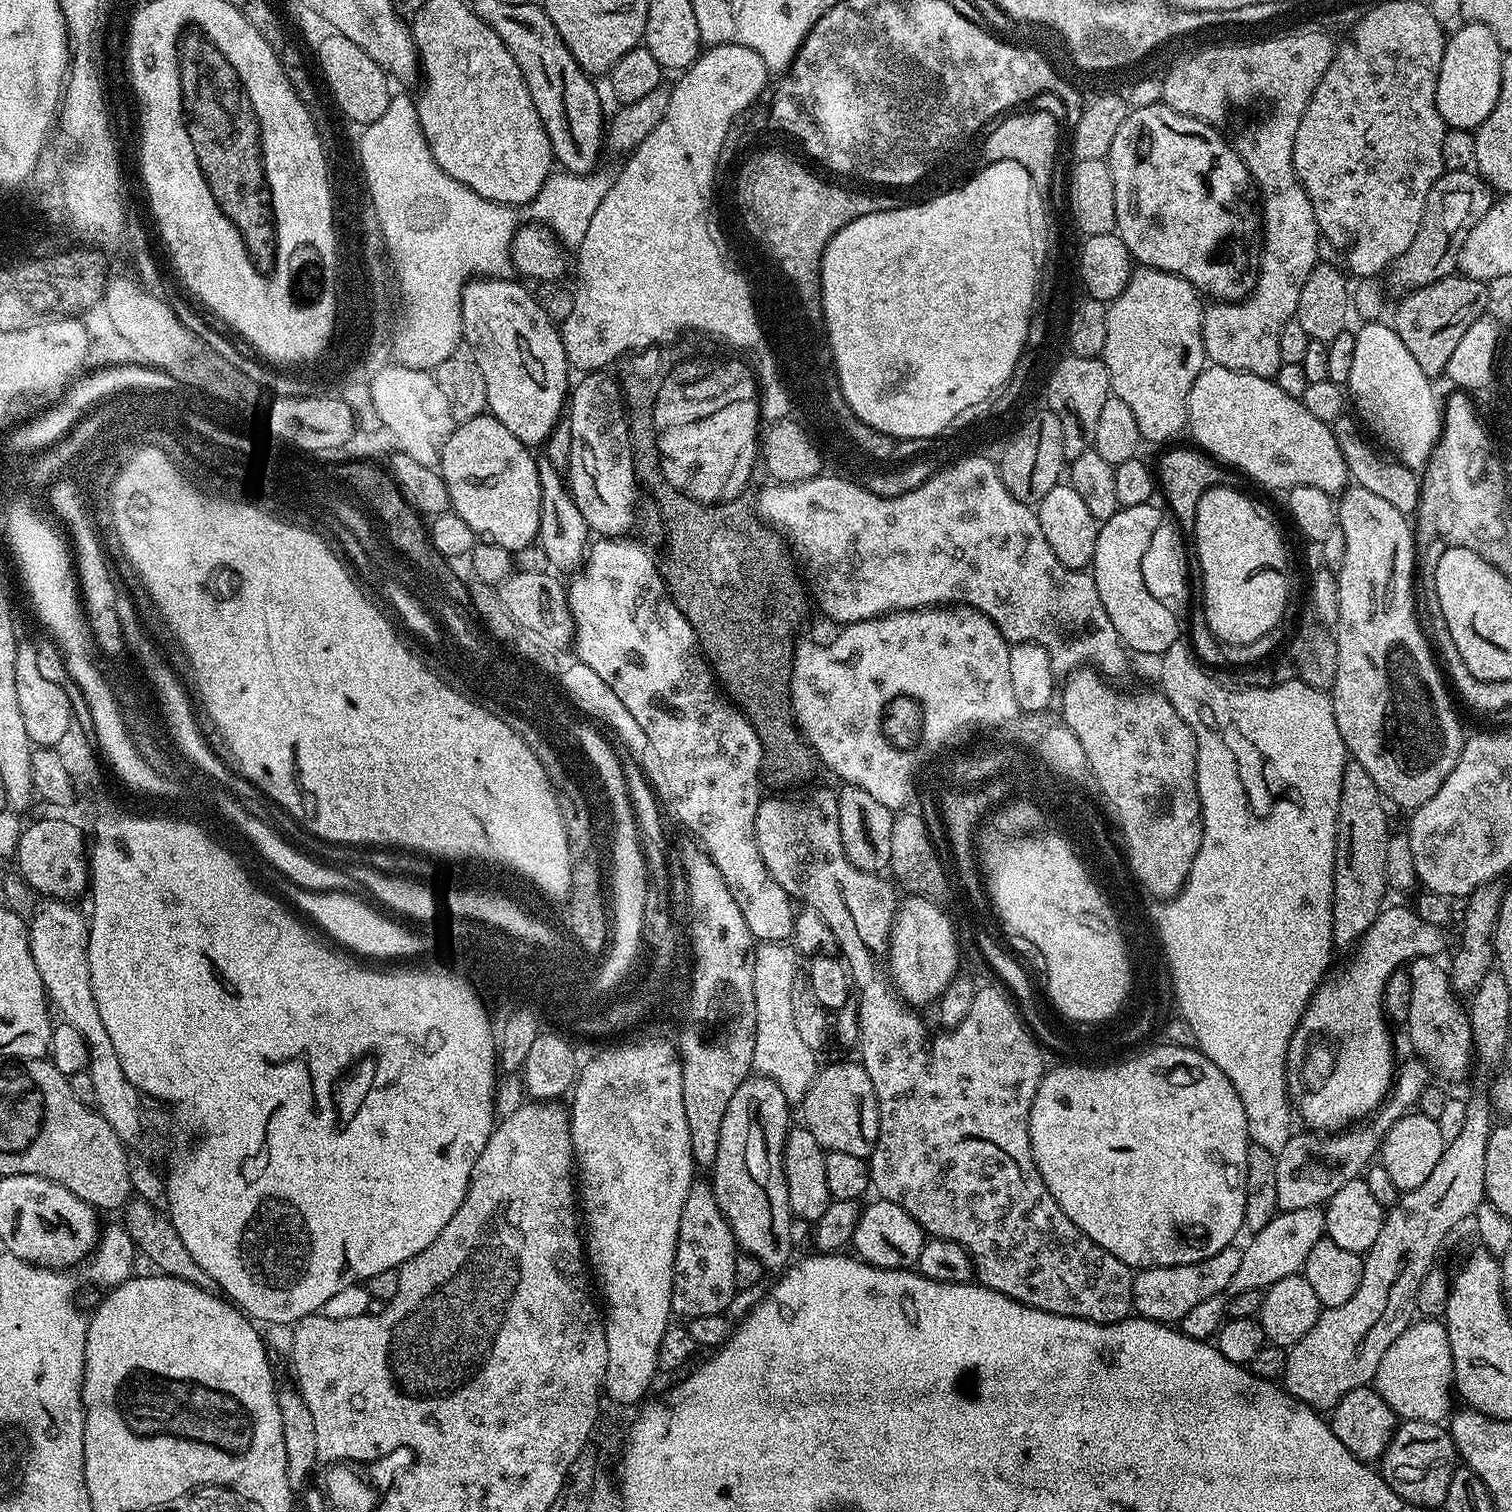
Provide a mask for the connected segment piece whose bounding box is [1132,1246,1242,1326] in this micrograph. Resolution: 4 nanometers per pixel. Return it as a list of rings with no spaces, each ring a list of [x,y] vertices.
[[[1229,1246],[1202,1262],[1137,1271],[1132,1277],[1132,1306],[1135,1315],[1145,1320],[1157,1320],[1160,1324],[1175,1325],[1183,1316],[1190,1314],[1198,1302],[1206,1302],[1206,1298],[1221,1295],[1230,1286],[1230,1278],[1234,1278],[1240,1263],[1241,1249]]]

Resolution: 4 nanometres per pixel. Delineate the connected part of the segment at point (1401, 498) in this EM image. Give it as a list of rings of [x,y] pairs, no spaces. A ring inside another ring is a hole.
[[[1343,414],[1330,424],[1334,438],[1338,442],[1338,450],[1348,467],[1349,477],[1359,487],[1370,490],[1370,494],[1378,494],[1378,498],[1390,502],[1390,506],[1394,506],[1394,510],[1405,514],[1415,513],[1418,502],[1420,501],[1421,477],[1413,469],[1400,463],[1399,460],[1389,458],[1387,455],[1384,455],[1385,457],[1379,456],[1364,441],[1365,433],[1362,431],[1361,425],[1355,419],[1352,421],[1349,416],[1348,414]],[[1359,427],[1362,433],[1360,433]]]

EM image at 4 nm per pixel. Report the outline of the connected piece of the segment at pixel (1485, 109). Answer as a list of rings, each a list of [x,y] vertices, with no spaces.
[[[1471,22],[1461,23],[1456,33],[1447,37],[1444,46],[1444,57],[1438,74],[1436,105],[1448,128],[1479,128],[1490,110],[1498,102],[1502,86],[1502,62],[1504,52],[1494,34],[1486,26]]]

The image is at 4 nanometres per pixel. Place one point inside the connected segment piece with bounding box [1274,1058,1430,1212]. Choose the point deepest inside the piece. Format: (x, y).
(1312, 1167)

